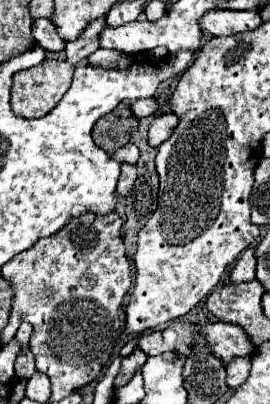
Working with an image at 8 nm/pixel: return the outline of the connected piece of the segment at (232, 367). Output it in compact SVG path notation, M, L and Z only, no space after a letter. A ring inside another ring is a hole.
M237 356L227 364L227 386L237 388L241 386L251 372L251 358L249 356Z

